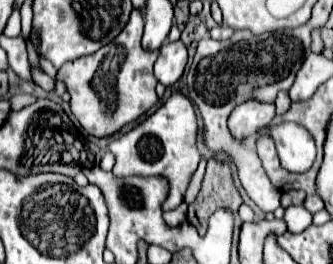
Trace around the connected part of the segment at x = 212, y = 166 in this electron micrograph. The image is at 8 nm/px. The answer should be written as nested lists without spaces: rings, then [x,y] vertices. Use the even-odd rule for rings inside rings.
[[[213,156],[207,164],[201,192],[193,202],[193,206],[189,206],[189,222],[199,230],[199,234],[205,234],[207,218],[215,210],[219,208],[239,210],[241,204],[243,204],[243,198],[235,188],[231,166]]]

